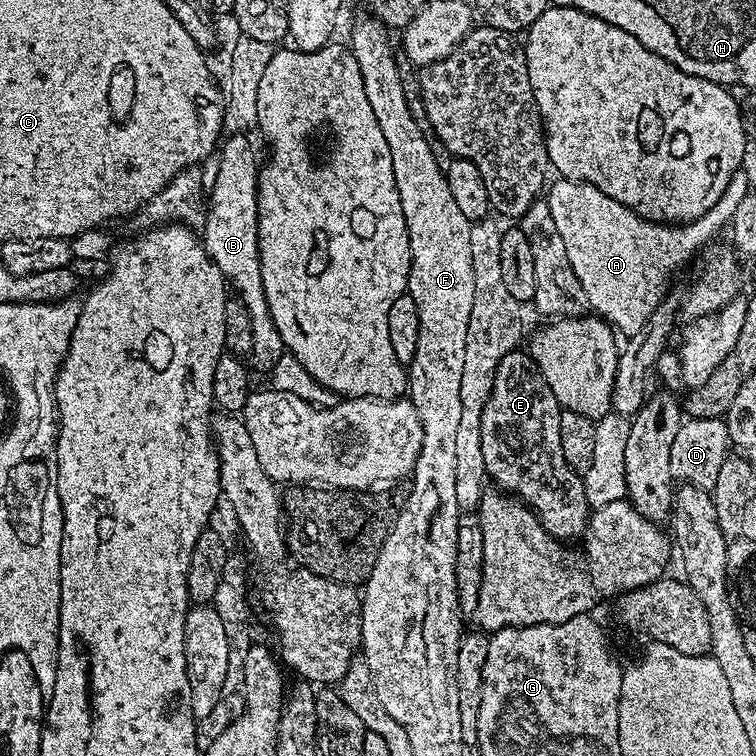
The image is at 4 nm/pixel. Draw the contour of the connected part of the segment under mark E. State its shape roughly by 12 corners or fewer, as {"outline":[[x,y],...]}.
{"outline":[[527,351],[498,362],[486,473],[561,542],[583,537],[562,409]]}

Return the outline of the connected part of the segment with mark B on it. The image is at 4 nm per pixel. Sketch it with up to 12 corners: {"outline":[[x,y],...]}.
{"outline":[[247,133],[218,152],[200,237],[252,322],[248,360],[286,349],[262,287],[260,158]]}

